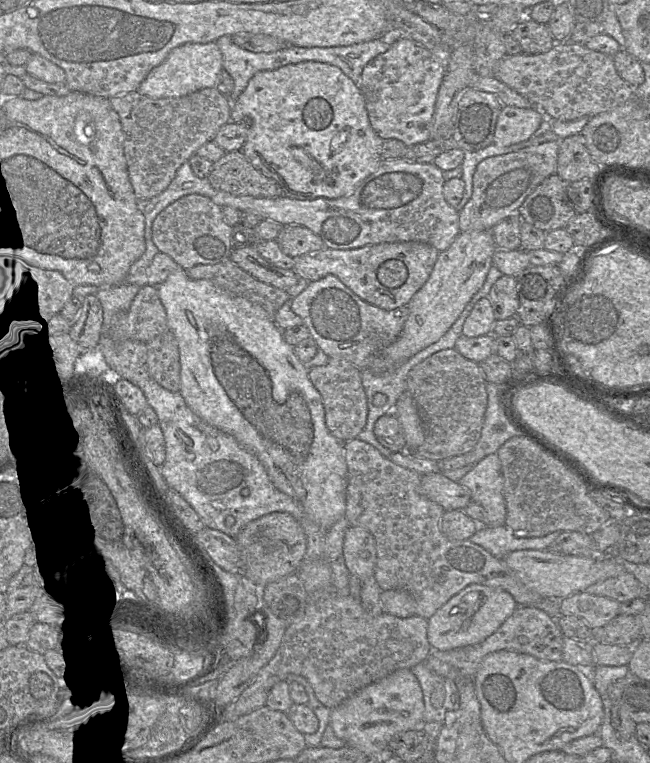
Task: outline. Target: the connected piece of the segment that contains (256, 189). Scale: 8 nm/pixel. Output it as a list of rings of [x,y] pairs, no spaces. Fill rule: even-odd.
[[[242,150],[226,152],[213,163],[207,179],[217,191],[236,196],[276,198],[283,195],[280,185],[255,167]]]

